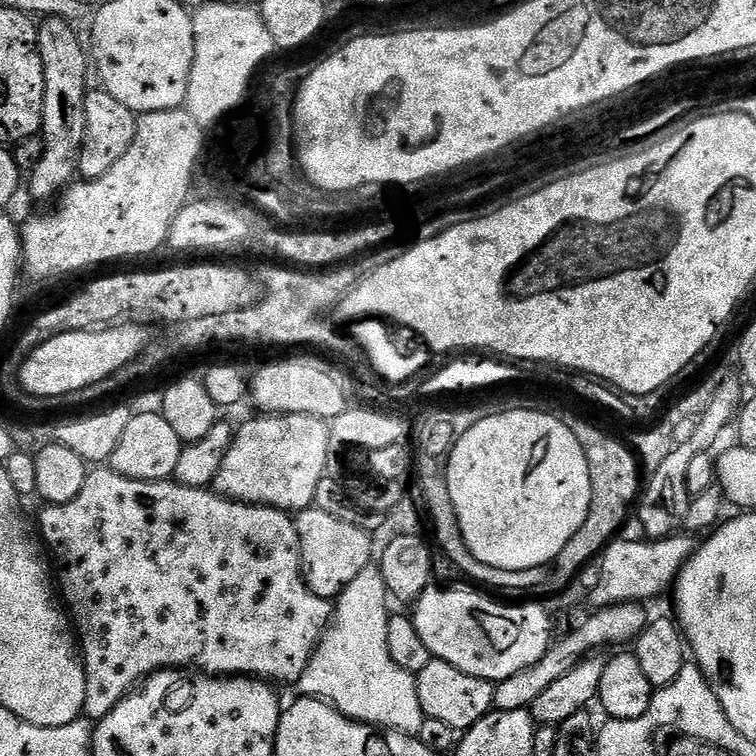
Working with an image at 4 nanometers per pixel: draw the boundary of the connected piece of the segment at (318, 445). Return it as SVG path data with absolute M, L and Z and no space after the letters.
M256 414L253 420L245 422L241 428L235 429L230 448L222 458L222 466L216 475L214 491L218 496L224 496L228 500L236 500L240 504L258 504L265 508L278 508L281 510L299 510L313 507L317 497L319 483L322 482L328 470L328 429L329 425L319 416L307 416L306 414Z

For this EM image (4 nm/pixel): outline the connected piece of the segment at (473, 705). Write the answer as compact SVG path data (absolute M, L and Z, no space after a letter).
M437 660L430 662L421 672L415 673L414 682L418 686L418 702L422 702L425 717L438 722L446 722L458 734L468 729L493 711L496 703L496 684L486 678L474 678L474 674L466 674L458 670L458 666L450 666L450 662Z

